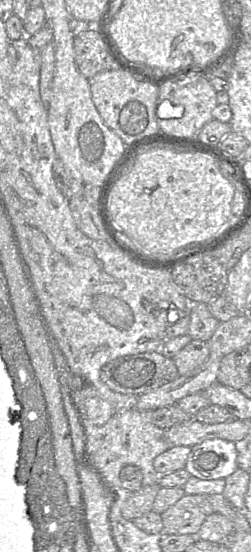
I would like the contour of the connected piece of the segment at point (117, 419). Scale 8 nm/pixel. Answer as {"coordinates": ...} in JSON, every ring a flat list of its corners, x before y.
{"coordinates":[[136,408,119,410,104,424,89,424,82,419,85,434,85,460,97,470,109,487,119,491,119,476,121,470,128,465,141,469,143,474,143,486,151,486,158,483,160,475,154,469,154,459,173,445,166,441,166,429,156,426,152,422,151,411,141,411]]}

